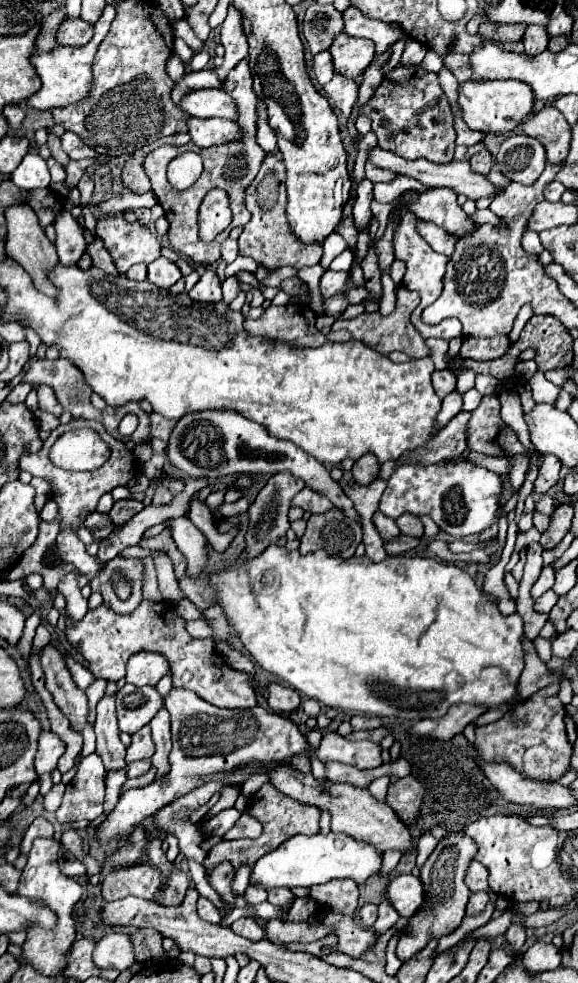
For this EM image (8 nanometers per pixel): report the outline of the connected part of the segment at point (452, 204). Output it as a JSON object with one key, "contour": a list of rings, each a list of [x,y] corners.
{"contour":[[[432,188],[428,192],[420,192],[418,200],[408,202],[406,210],[412,210],[418,218],[444,228],[456,238],[466,238],[476,230],[476,224],[456,202],[454,190]]]}

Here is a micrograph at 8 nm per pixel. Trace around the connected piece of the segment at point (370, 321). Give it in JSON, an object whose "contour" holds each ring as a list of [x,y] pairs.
{"contour":[[[399,286],[399,298],[396,300],[396,310],[390,314],[390,316],[382,316],[380,312],[364,312],[352,320],[344,320],[344,318],[338,318],[334,324],[332,324],[332,330],[340,330],[340,328],[346,328],[352,332],[352,338],[354,340],[362,340],[364,344],[372,346],[374,350],[378,350],[380,354],[390,354],[394,350],[400,350],[400,352],[406,352],[408,356],[412,358],[424,358],[428,354],[428,348],[424,344],[424,338],[418,334],[418,330],[410,324],[410,314],[412,310],[420,304],[420,296],[410,292],[404,286]]]}

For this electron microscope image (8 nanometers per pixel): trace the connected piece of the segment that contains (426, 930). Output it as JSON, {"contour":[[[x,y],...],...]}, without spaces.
{"contour":[[[450,830],[440,842],[438,846],[432,850],[432,854],[428,856],[426,864],[422,866],[422,874],[420,880],[424,884],[426,890],[426,900],[422,904],[422,910],[418,910],[418,914],[414,914],[410,918],[410,924],[400,930],[400,942],[396,948],[396,956],[406,962],[408,958],[412,958],[414,952],[422,950],[422,946],[426,946],[426,938],[430,938],[430,934],[434,934],[436,938],[450,934],[460,920],[464,918],[464,908],[470,896],[468,886],[464,884],[464,876],[466,870],[470,866],[470,862],[474,860],[474,854],[478,852],[476,842],[466,836],[462,830]]]}

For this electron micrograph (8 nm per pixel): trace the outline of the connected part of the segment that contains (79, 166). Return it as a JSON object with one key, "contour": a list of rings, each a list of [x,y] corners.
{"contour":[[[99,155],[98,158],[87,158],[81,159],[77,161],[70,161],[68,166],[65,167],[66,172],[66,188],[70,191],[72,188],[76,187],[85,171],[85,169],[92,165],[96,164],[103,164],[109,162],[106,156]]]}

